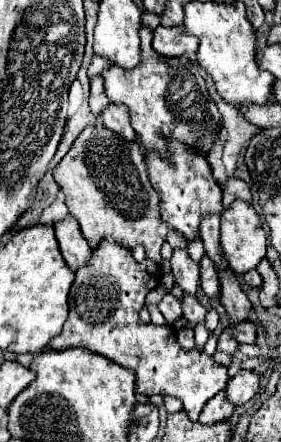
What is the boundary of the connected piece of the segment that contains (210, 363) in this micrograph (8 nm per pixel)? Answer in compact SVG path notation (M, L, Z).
M113 239L99 243L99 247L93 249L91 263L75 271L75 283L69 295L69 317L63 331L51 339L49 347L55 351L85 347L123 367L129 367L137 377L137 393L173 395L181 399L189 419L197 421L205 403L227 387L227 367L217 365L209 355L203 357L197 349L185 351L177 343L173 327L141 323L139 311L145 295L159 285L157 269L157 263L151 259L137 263L131 249L119 247Z

